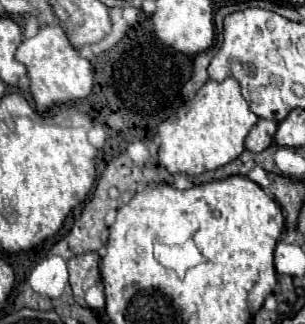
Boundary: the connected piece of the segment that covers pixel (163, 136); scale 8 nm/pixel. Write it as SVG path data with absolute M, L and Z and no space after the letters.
M233 77L221 83L209 79L195 99L187 101L177 113L159 125L157 135L161 139L161 147L157 161L171 173L201 175L205 171L213 171L231 163L245 151L245 137L257 121L259 117L249 109L249 103L241 95L241 87Z

